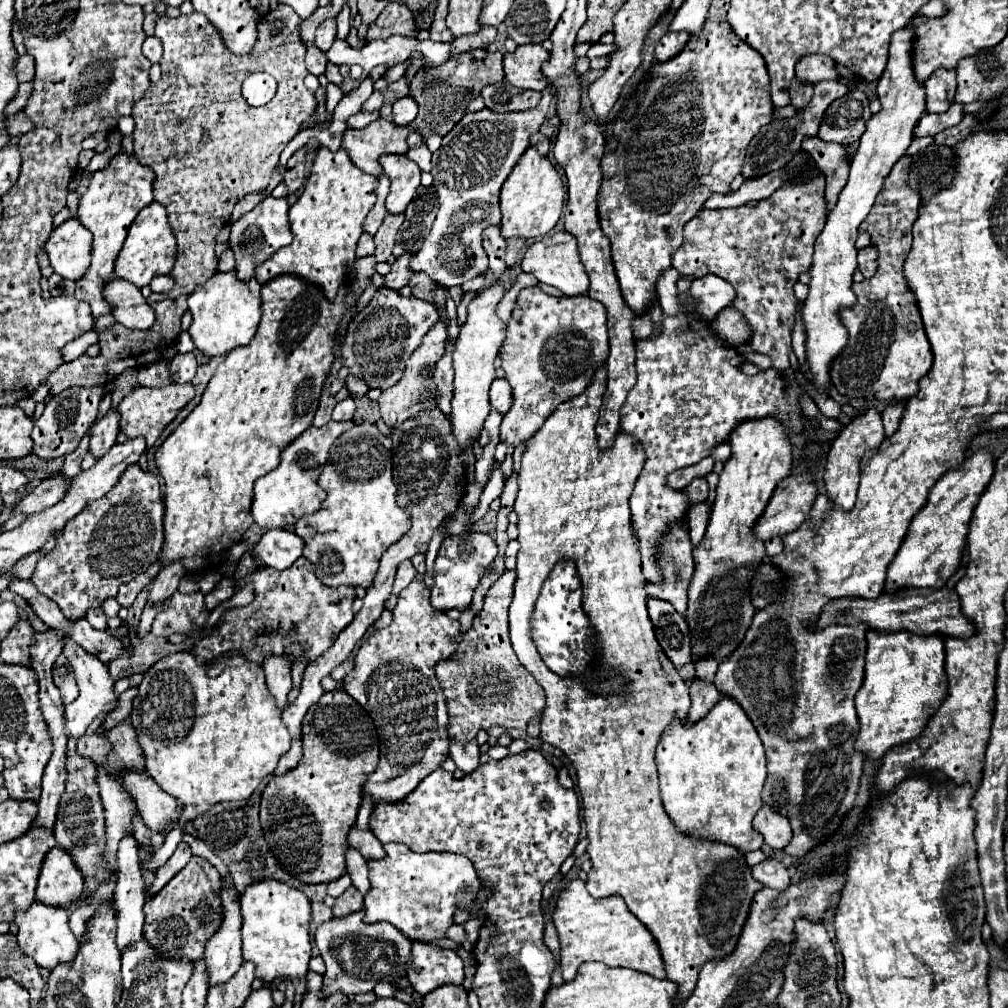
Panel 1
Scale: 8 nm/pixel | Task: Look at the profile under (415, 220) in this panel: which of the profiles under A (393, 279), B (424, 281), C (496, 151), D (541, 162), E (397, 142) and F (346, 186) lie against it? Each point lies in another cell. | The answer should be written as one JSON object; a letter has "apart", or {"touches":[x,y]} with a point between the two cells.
{"A":{"touches":[404,254]},"B":"apart","C":{"touches":[433,221]},"D":"apart","E":"apart","F":"apart"}

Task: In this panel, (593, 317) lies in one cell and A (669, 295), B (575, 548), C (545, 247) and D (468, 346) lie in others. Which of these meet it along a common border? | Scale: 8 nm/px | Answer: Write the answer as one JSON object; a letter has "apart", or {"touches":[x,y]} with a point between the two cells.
{"A":"apart","B":{"touches":[565,401]},"C":{"touches":[576,295]},"D":{"touches":[503,339]}}

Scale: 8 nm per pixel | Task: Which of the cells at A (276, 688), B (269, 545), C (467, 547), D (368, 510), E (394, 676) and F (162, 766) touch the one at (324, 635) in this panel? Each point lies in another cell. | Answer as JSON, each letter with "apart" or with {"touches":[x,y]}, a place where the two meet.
{"A":{"touches":[278,654]},"B":{"touches":[283,569]},"C":"apart","D":{"touches":[320,579]},"E":"apart","F":{"touches":[196,658]}}

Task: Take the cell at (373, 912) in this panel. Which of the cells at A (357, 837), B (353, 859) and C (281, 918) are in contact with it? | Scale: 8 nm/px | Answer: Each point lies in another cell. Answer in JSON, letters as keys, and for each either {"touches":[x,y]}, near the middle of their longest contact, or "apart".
{"A":{"touches":[381,857]},"B":{"touches":[368,876]},"C":"apart"}

